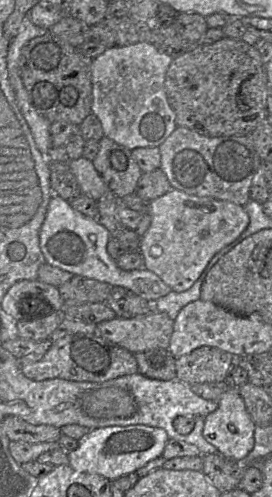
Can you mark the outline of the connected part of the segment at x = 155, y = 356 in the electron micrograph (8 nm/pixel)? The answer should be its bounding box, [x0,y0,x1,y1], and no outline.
[135,349,176,380]

